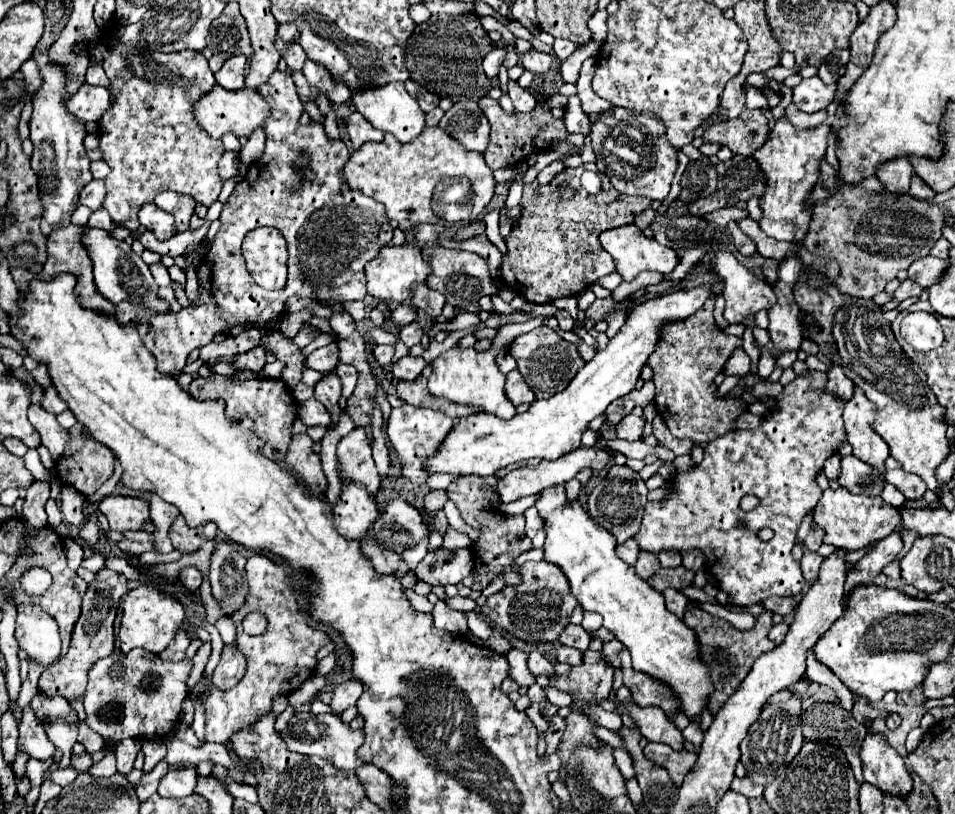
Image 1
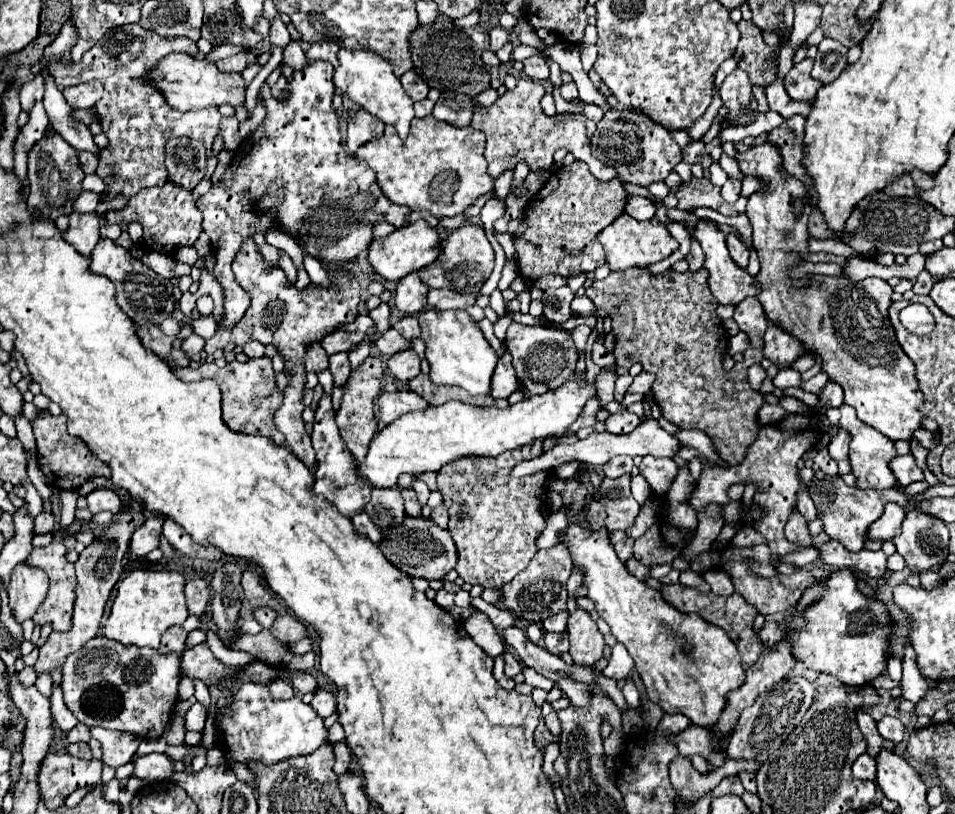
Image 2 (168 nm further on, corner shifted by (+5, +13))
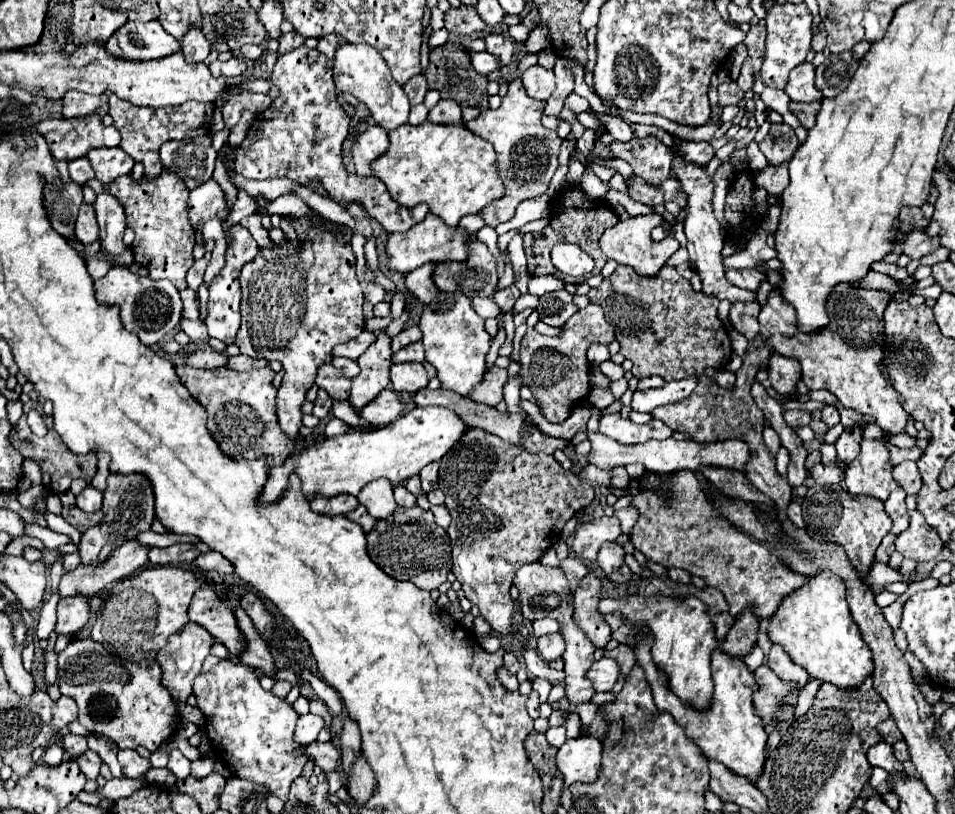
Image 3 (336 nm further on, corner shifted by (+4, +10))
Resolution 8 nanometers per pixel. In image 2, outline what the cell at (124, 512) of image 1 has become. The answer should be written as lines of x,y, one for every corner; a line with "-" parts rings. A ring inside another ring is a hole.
95,489
87,495
87,503
89,503
89,511
91,513
101,513
101,511
111,511
111,513
119,513
123,509
123,503
119,499
119,495
113,489

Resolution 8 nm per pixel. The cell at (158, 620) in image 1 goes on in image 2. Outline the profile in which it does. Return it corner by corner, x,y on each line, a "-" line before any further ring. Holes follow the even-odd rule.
149,569
131,571
125,579
119,581
117,597
111,609
111,617
103,627
103,635
123,645
157,649
163,631
169,625
179,625
189,617
183,587
185,579
177,571
149,571

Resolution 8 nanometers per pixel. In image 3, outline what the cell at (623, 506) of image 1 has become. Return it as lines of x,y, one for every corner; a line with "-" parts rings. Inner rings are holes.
604,516
600,520
582,522
576,528
572,550
586,560
596,560
596,552
600,550
600,546
604,542
614,542
620,534
622,534
620,522
614,516
610,518

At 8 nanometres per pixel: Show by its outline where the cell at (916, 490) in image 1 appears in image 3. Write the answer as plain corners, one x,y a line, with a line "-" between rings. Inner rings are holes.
904,462
904,464
898,464
894,468
894,478
898,480
898,484
908,492
908,494
918,494
920,488
922,488
922,480
920,480
920,472
918,472
918,466
916,462

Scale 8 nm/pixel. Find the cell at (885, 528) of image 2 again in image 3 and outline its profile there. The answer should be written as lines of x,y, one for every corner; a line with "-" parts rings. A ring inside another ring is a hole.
896,488
896,490
888,496
888,500
884,502
886,512
888,512
888,516
890,516
892,522
894,522
890,534
896,534
896,536
898,536
900,532
904,532
904,530
908,528
908,522
910,522
910,516
908,516
908,510
906,510
906,504
904,504
904,498
906,498
904,488

